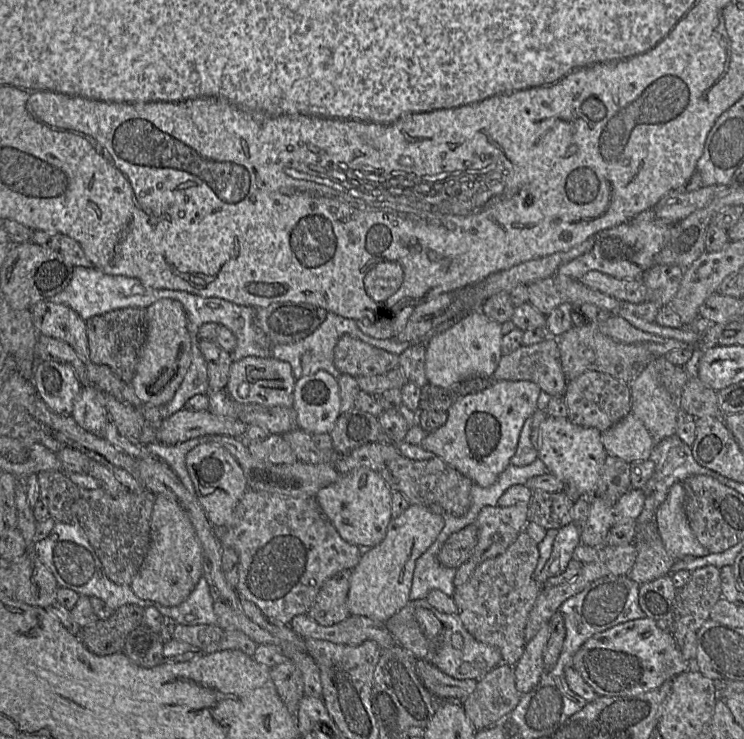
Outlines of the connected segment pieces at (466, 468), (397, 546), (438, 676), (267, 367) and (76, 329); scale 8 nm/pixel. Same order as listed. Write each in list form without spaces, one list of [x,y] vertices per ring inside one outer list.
[[[496,381],[490,387],[458,398],[447,410],[446,423],[421,442],[424,450],[443,459],[474,484],[493,485],[510,465],[526,420],[537,410],[540,387],[530,381]]]
[[[411,505],[394,518],[382,542],[363,549],[358,564],[350,572],[347,595],[349,614],[386,622],[406,606],[411,601],[409,596],[416,561],[435,541],[444,524],[442,514],[423,505]]]
[[[418,659],[416,671],[425,686],[435,695],[453,700],[463,700],[475,691],[478,681],[476,679],[456,679],[440,670],[433,663]]]
[[[246,357],[233,362],[225,392],[240,404],[258,404],[265,407],[289,407],[293,405],[293,391],[296,378],[288,362],[269,357]]]
[[[41,301],[30,310],[33,324],[39,335],[48,336],[68,343],[85,363],[89,348],[86,321],[70,307]]]

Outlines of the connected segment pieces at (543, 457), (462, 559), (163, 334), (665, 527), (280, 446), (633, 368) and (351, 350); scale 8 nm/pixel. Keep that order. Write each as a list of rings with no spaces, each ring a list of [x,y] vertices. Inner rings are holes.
[[[548,416],[538,427],[537,451],[540,459],[565,485],[574,486],[582,497],[595,494],[596,485],[608,456],[602,441],[602,432],[595,428],[576,425],[565,418]]]
[[[476,524],[469,525],[453,534],[439,552],[439,562],[448,568],[458,568],[468,561],[479,541]]]
[[[161,299],[145,309],[147,335],[141,349],[131,386],[142,405],[162,408],[180,387],[190,365],[191,342],[187,316],[180,302]]]
[[[675,483],[656,510],[655,523],[664,549],[673,558],[692,559],[711,554],[692,532],[685,510],[683,483]]]
[[[270,434],[261,442],[248,442],[248,447],[253,457],[272,464],[292,464],[298,461],[281,434]]]
[[[599,324],[573,326],[570,330],[555,337],[560,351],[562,370],[567,381],[569,382],[586,371],[599,371],[630,384],[654,358],[653,354],[643,345],[614,341],[599,331]]]
[[[344,335],[334,348],[334,366],[341,374],[354,377],[377,376],[397,367],[397,356],[350,335]]]

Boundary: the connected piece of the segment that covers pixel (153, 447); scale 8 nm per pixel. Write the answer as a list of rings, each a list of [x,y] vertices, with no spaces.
[[[200,437],[176,445],[153,442],[145,446],[152,456],[167,463],[188,492],[195,495],[195,488],[186,467],[186,456],[193,448],[204,443],[205,437]]]

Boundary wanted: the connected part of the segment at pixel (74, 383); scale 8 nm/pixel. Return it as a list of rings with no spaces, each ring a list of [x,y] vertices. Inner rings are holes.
[[[34,358],[32,383],[46,405],[63,416],[71,416],[83,388],[71,366],[39,358]]]

